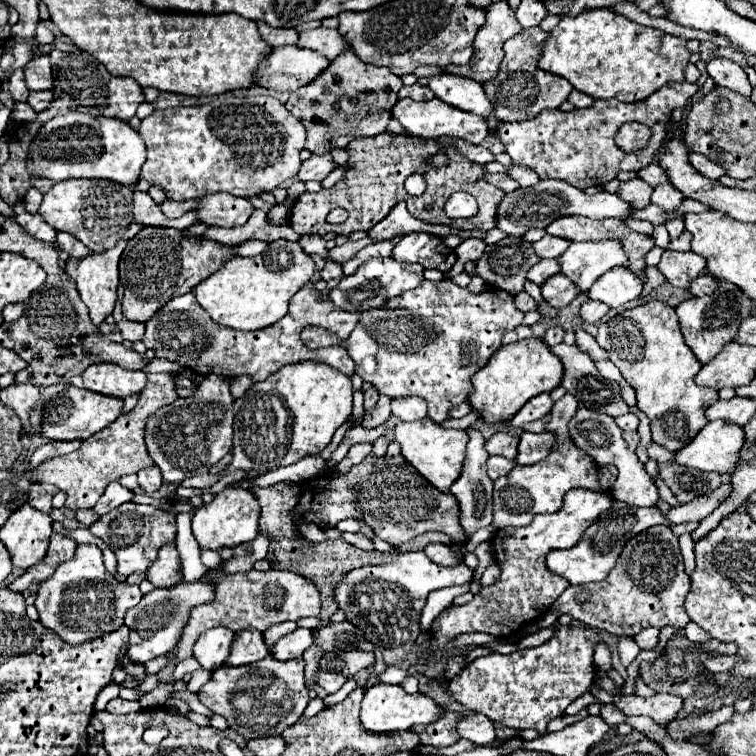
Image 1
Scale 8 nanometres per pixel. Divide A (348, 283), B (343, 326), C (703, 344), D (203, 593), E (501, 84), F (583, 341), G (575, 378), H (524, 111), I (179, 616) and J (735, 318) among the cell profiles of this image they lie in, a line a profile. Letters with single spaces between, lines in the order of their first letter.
A
B
C J
D I
E H
F
G

